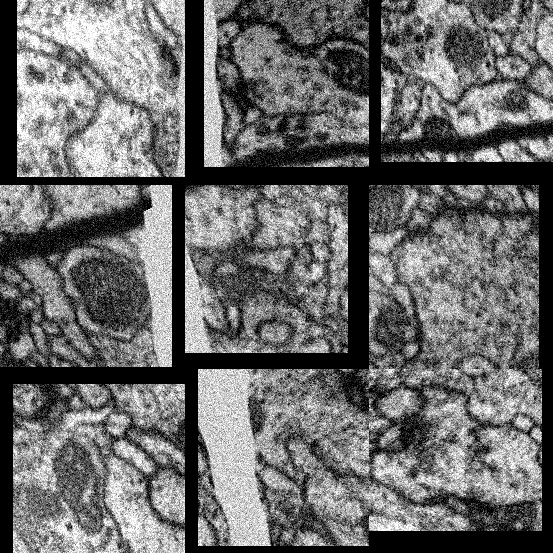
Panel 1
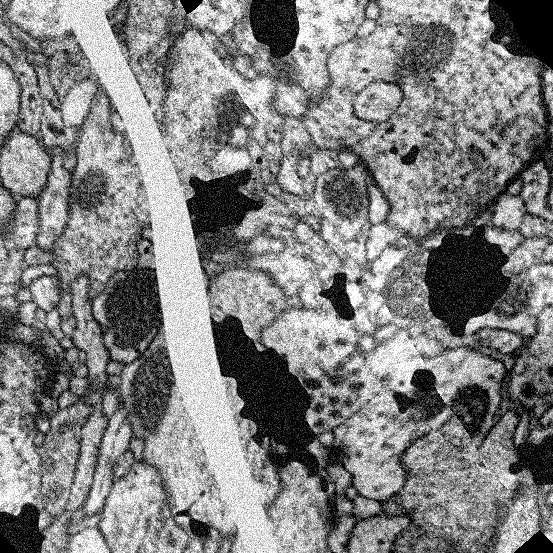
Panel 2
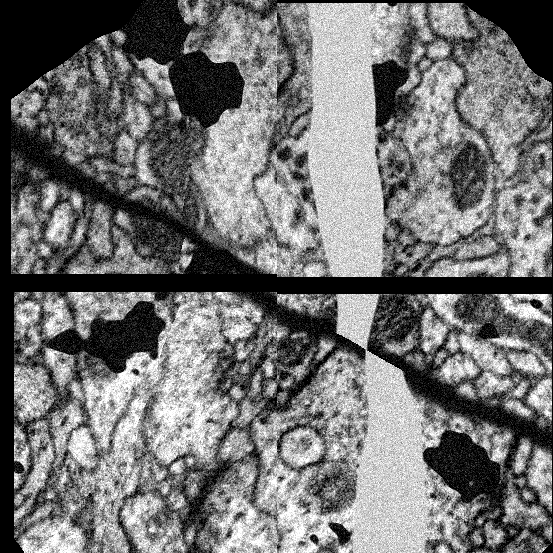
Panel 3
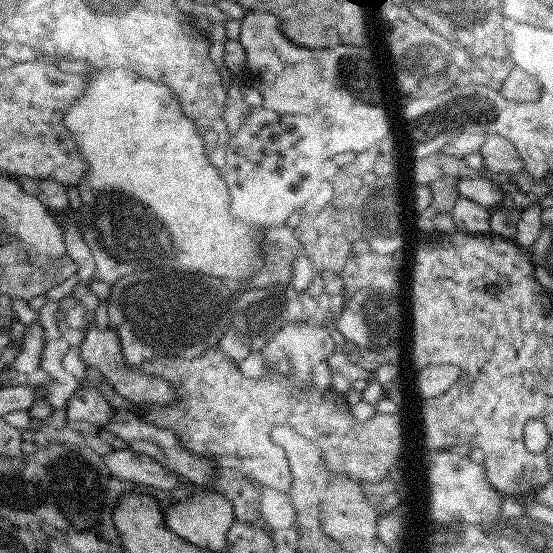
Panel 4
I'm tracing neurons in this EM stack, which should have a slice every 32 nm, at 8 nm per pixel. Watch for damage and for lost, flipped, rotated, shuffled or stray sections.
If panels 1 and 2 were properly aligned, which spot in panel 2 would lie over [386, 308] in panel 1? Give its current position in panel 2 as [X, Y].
[354, 211]

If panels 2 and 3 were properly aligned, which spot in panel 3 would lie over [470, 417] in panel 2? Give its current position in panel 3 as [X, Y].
[473, 173]

